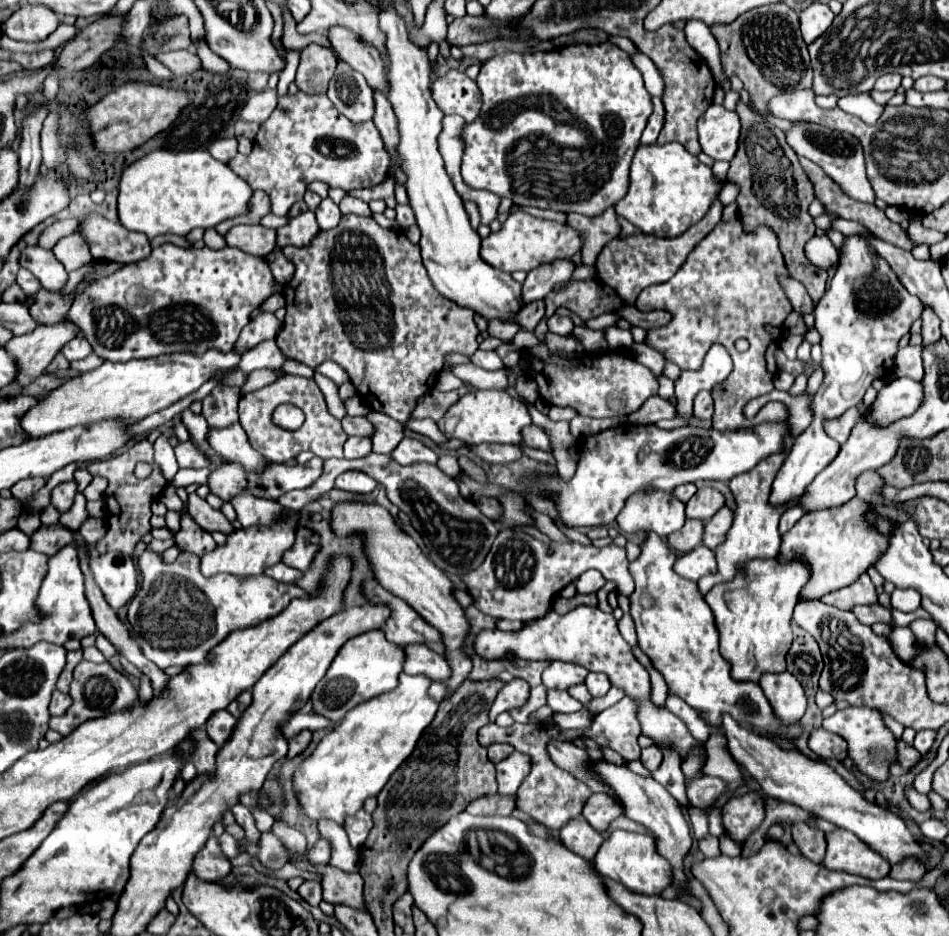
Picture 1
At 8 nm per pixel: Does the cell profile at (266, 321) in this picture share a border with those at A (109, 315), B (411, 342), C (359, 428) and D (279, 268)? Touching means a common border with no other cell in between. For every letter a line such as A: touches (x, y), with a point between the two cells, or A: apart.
A: touches (239, 335)
B: touches (279, 330)
C: apart
D: apart

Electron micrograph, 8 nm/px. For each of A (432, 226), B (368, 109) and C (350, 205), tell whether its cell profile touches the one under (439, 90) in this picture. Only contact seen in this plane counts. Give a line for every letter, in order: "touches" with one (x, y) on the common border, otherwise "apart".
A: touches (434, 100)
B: apart
C: apart

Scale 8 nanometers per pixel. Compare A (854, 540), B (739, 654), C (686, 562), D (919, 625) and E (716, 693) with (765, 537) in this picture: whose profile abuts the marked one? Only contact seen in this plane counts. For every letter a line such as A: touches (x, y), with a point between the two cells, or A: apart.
A: touches (779, 546)
B: touches (739, 573)
C: touches (717, 567)
D: apart
E: touches (699, 589)

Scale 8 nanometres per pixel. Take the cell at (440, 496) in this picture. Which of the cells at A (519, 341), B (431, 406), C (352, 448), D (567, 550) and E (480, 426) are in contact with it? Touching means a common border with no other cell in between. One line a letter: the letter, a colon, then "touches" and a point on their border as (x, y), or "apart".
A: apart
B: apart
C: touches (357, 457)
D: touches (484, 558)
E: apart

